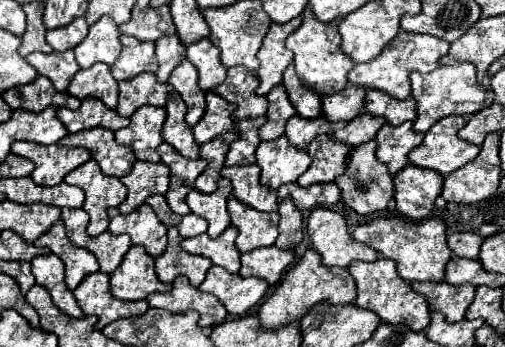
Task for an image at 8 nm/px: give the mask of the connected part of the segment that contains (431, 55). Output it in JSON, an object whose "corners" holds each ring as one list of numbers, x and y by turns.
{"corners":[[401,30,393,38,393,42,389,42,389,46,383,48,383,52,375,60,355,64,353,70,349,72,349,82,365,86,365,88,377,88,377,90,383,90,383,92,403,100,405,96,409,96,409,74,413,70,417,70,417,72,435,70,439,66,439,58,445,56,447,52,449,52,449,42,445,42,443,38]]}

